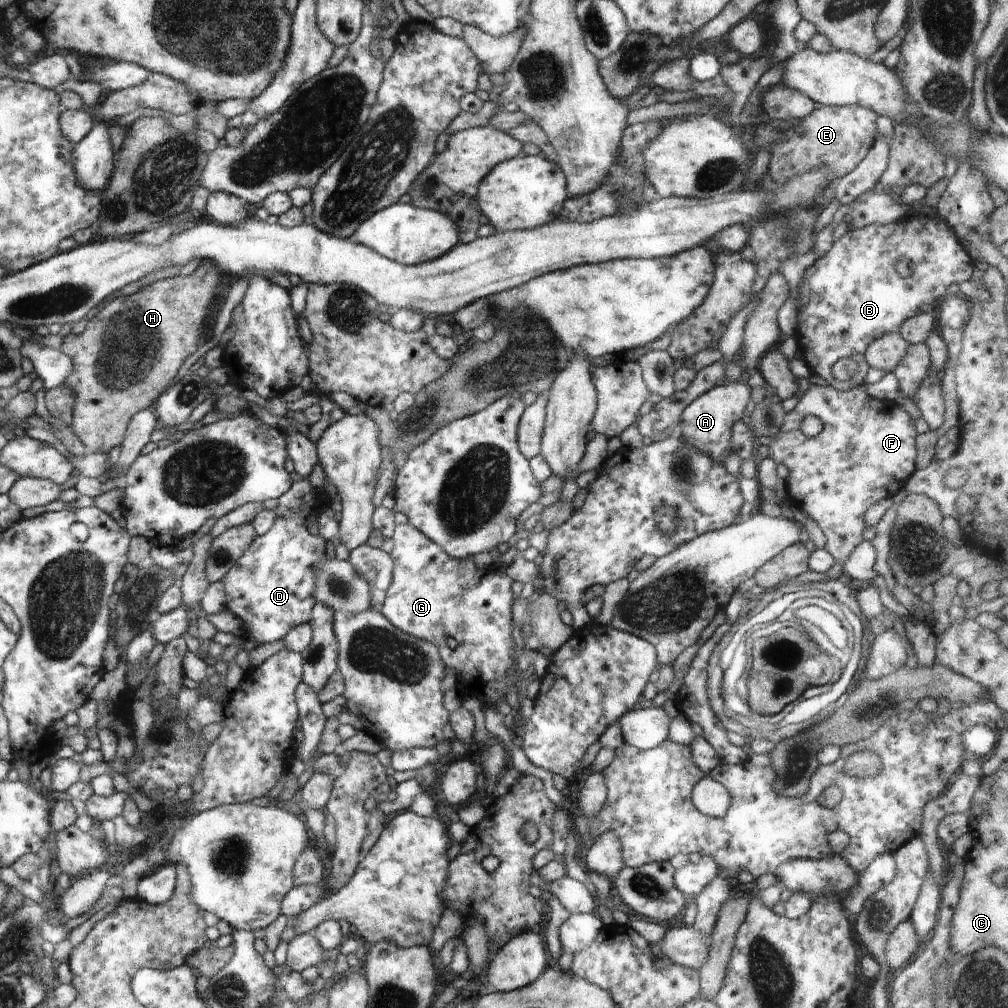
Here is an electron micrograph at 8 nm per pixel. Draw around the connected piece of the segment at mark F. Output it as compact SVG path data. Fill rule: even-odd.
M812 385L806 393L798 395L796 408L785 414L781 430L770 444L769 458L776 465L786 465L790 473L785 479L787 499L818 523L826 537L826 551L842 564L848 560L852 550L865 541L866 510L902 490L916 470L916 421L896 402L870 396L867 385L848 391L838 391L830 385ZM808 414L818 416L823 423L822 432L813 438L807 438L800 432L800 422Z

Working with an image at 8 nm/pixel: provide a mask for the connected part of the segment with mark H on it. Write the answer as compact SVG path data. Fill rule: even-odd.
M202 262L187 276L168 273L164 279L141 288L131 295L121 295L110 301L97 316L85 320L76 330L63 336L61 349L72 362L70 376L64 380L74 392L75 406L69 430L80 440L85 450L105 453L123 444L127 425L135 414L152 409L157 398L172 384L184 360L194 354L200 338L208 330L208 316L214 304L214 288L221 271L211 262Z

